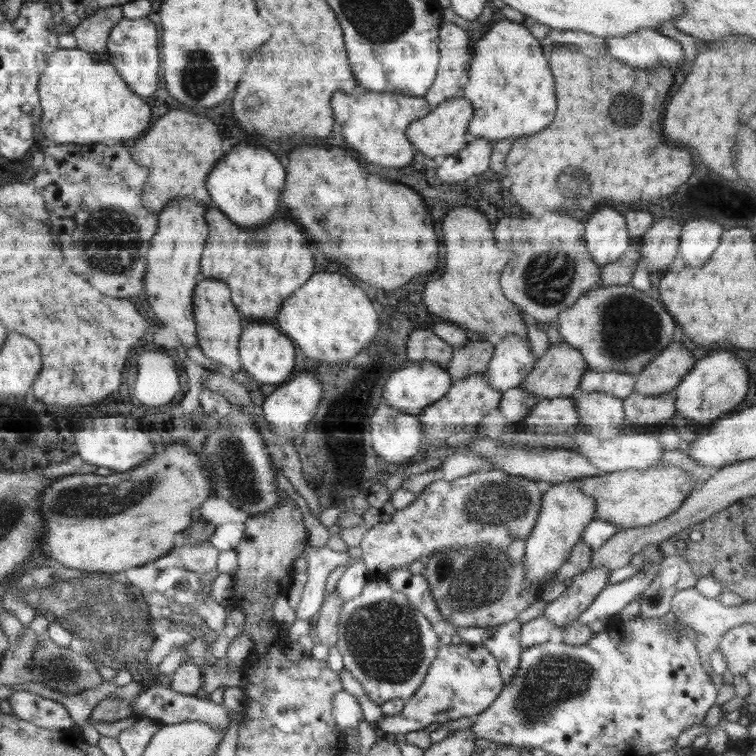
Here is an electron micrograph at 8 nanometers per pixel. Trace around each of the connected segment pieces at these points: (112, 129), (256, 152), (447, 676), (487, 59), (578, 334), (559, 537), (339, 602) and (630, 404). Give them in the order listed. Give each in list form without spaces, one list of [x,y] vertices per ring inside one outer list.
[[[81,49],[64,50],[48,56],[48,74],[40,82],[39,102],[44,102],[44,122],[40,122],[42,137],[53,144],[120,144],[138,139],[150,124],[150,108],[143,97],[132,92],[122,80],[108,56]]]
[[[234,146],[234,150],[222,158],[208,174],[208,189],[214,208],[221,210],[240,228],[262,228],[274,220],[274,214],[282,211],[281,194],[286,186],[286,171],[278,158],[256,146]]]
[[[441,644],[436,659],[430,664],[427,676],[418,690],[405,700],[404,708],[396,716],[382,716],[372,726],[381,737],[401,737],[410,731],[427,728],[432,722],[443,724],[462,717],[474,717],[484,712],[504,688],[497,661],[481,644]]]
[[[510,20],[494,22],[485,30],[486,36],[480,38],[474,50],[474,59],[470,62],[468,85],[464,88],[464,98],[467,98],[474,108],[472,121],[468,125],[467,142],[484,138],[492,142],[504,138],[516,139],[522,136],[532,136],[544,130],[556,112],[556,94],[554,94],[554,80],[548,70],[548,60],[542,54],[542,48],[535,36],[530,34],[526,26]]]
[[[598,286],[588,290],[584,296],[563,310],[556,320],[562,342],[580,351],[589,370],[598,372],[616,371],[636,375],[653,359],[666,349],[674,336],[674,320],[657,296],[649,297],[644,291],[634,290],[632,286]]]
[[[574,481],[551,486],[542,494],[539,518],[526,539],[526,554],[523,558],[524,580],[534,587],[549,582],[558,573],[562,564],[568,560],[572,548],[581,542],[581,534],[586,526],[595,520],[596,502],[592,496],[585,495]]]
[[[334,591],[328,596],[319,610],[320,615],[316,622],[315,632],[320,642],[325,644],[329,649],[332,646],[336,646],[338,638],[338,616],[340,616],[342,606],[345,606],[343,596]]]
[[[632,393],[628,398],[622,399],[624,407],[625,429],[631,425],[656,425],[673,420],[676,414],[676,394],[668,393],[644,396],[640,393]]]

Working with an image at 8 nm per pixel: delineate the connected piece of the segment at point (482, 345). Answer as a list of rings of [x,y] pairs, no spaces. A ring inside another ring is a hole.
[[[487,340],[469,342],[467,346],[454,350],[445,368],[453,382],[474,374],[486,374],[494,350],[495,346]]]

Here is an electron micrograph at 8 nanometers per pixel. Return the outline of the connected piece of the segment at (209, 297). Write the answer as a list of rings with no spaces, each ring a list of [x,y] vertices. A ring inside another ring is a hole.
[[[200,278],[199,283],[194,286],[191,305],[198,338],[197,346],[227,373],[238,372],[241,369],[239,340],[245,319],[232,304],[231,290],[224,282],[216,282],[216,278]]]

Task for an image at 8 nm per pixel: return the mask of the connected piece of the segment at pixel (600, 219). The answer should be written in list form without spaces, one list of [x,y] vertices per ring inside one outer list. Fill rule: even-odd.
[[[604,208],[596,212],[585,228],[586,248],[600,267],[614,262],[631,244],[625,216]]]

